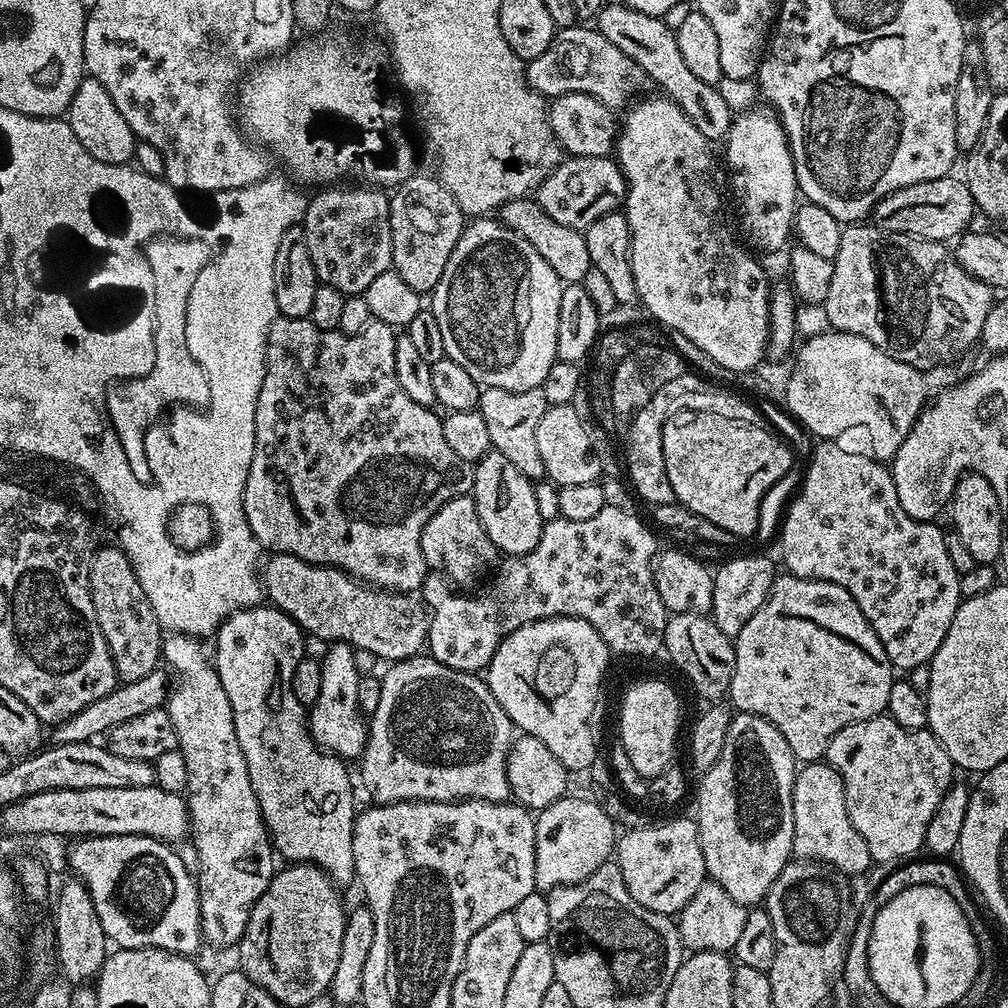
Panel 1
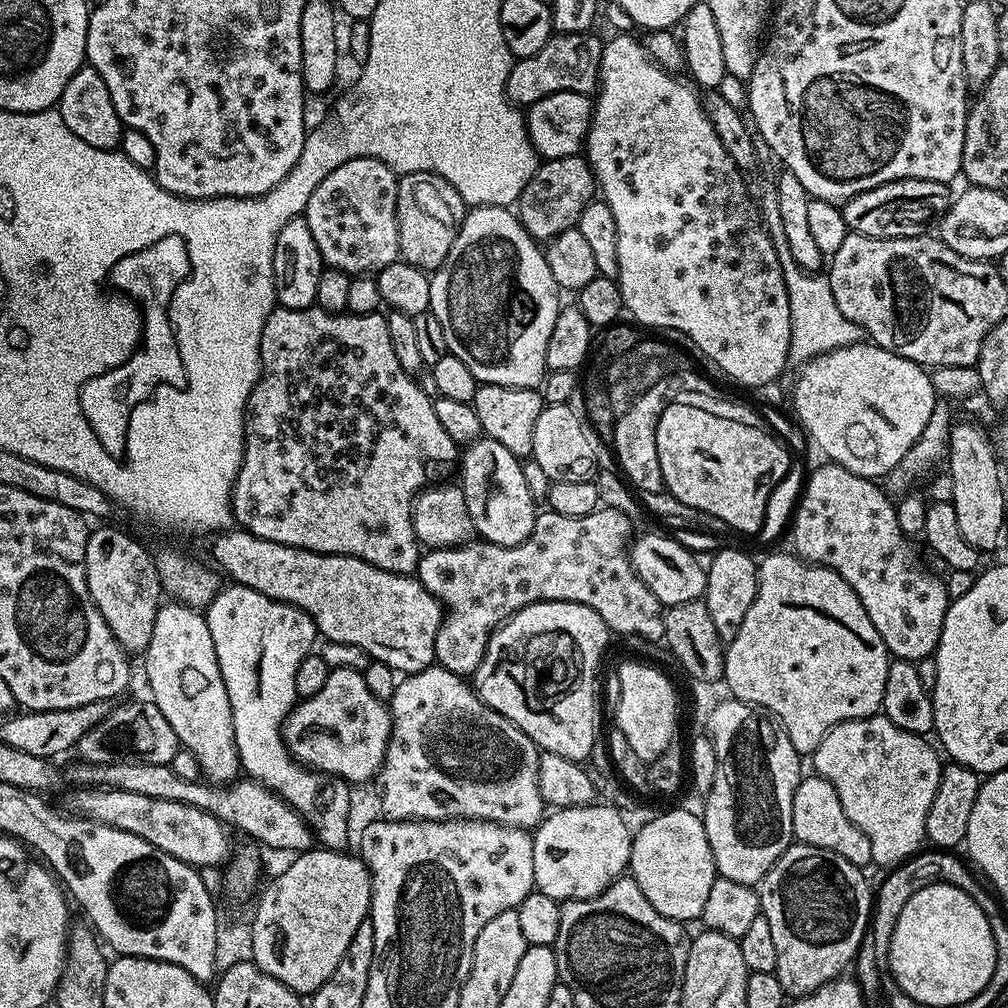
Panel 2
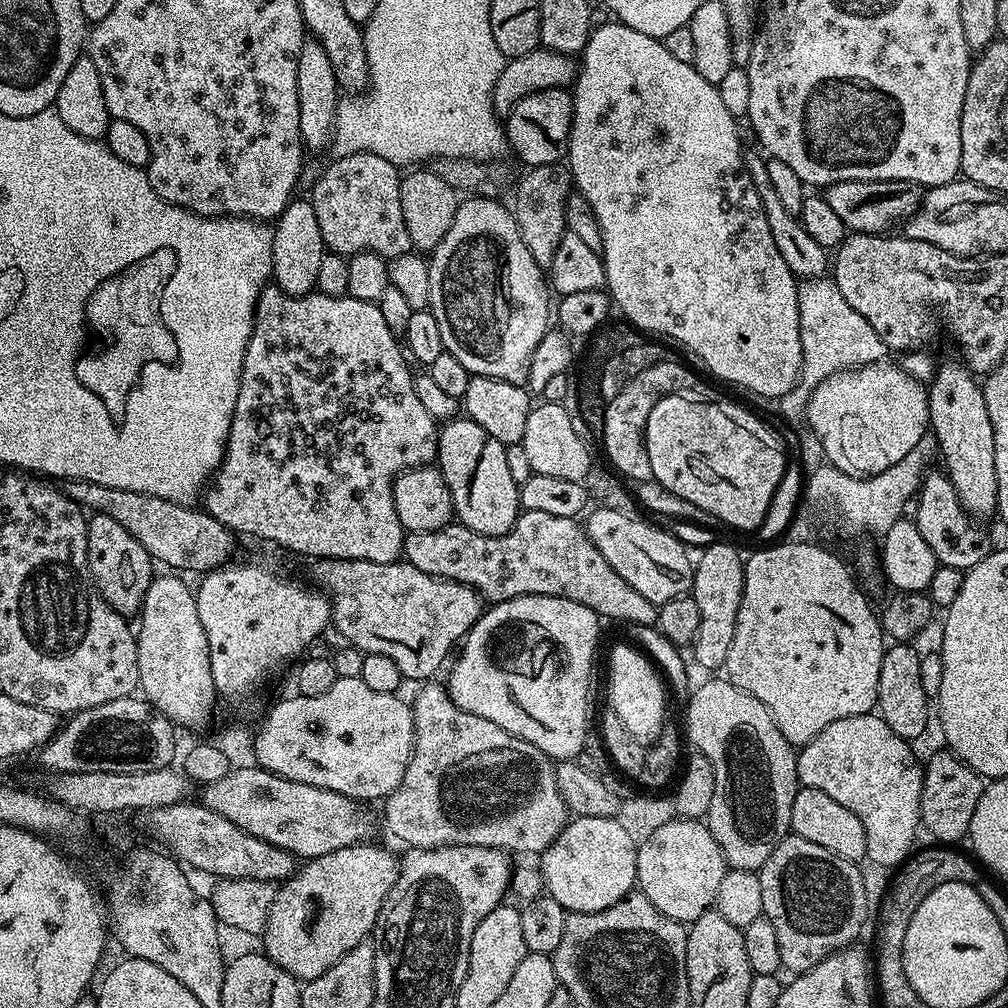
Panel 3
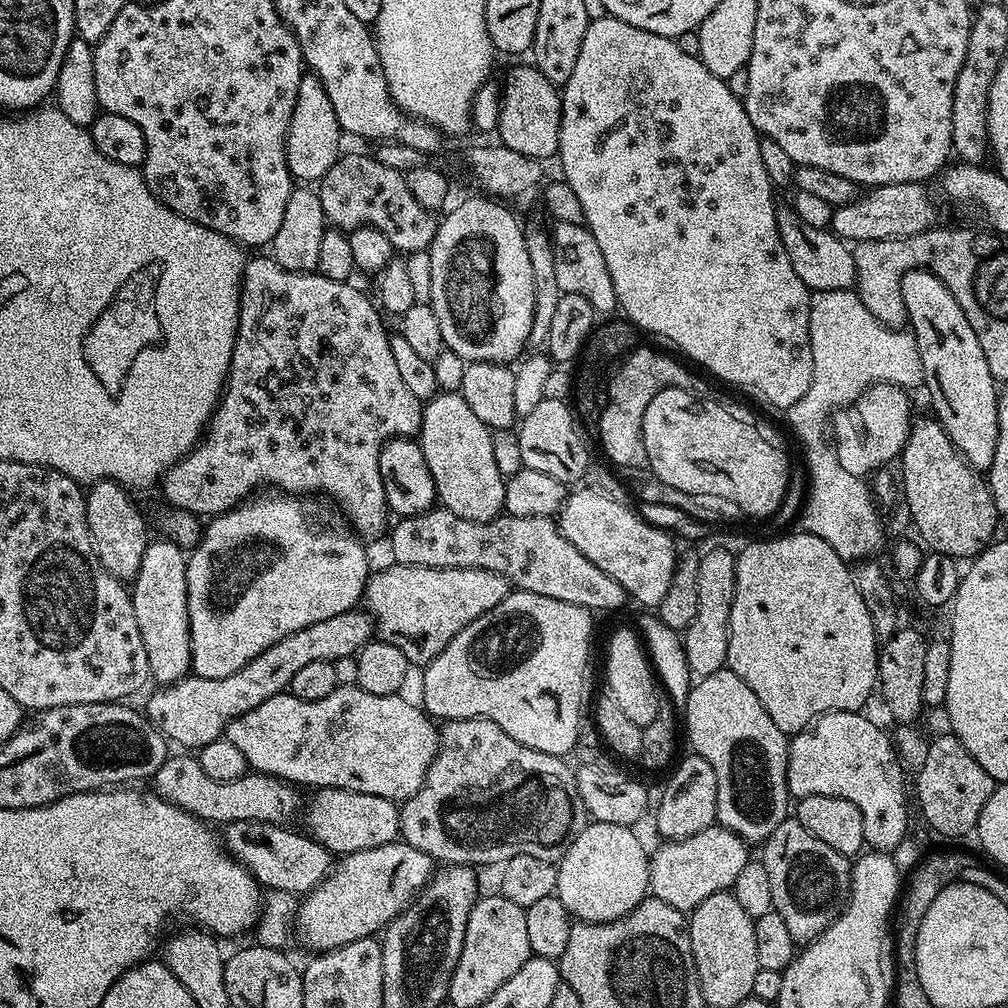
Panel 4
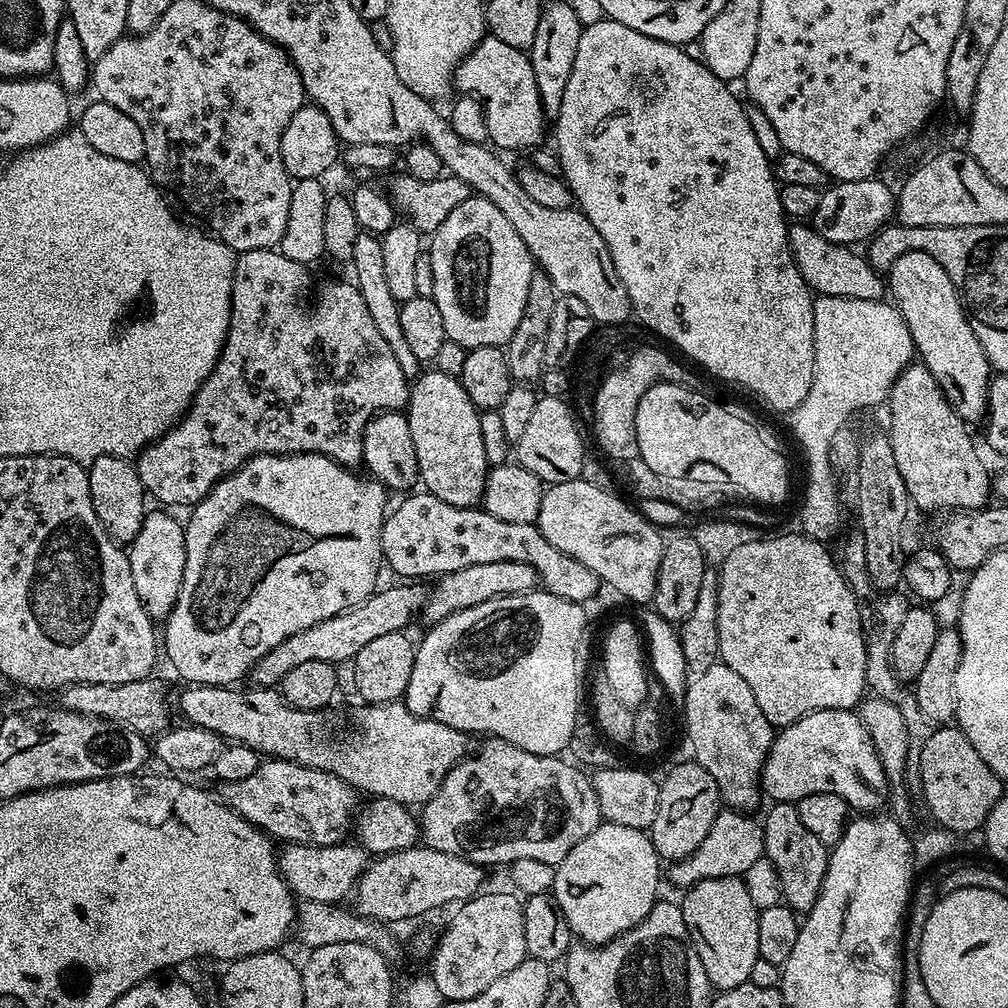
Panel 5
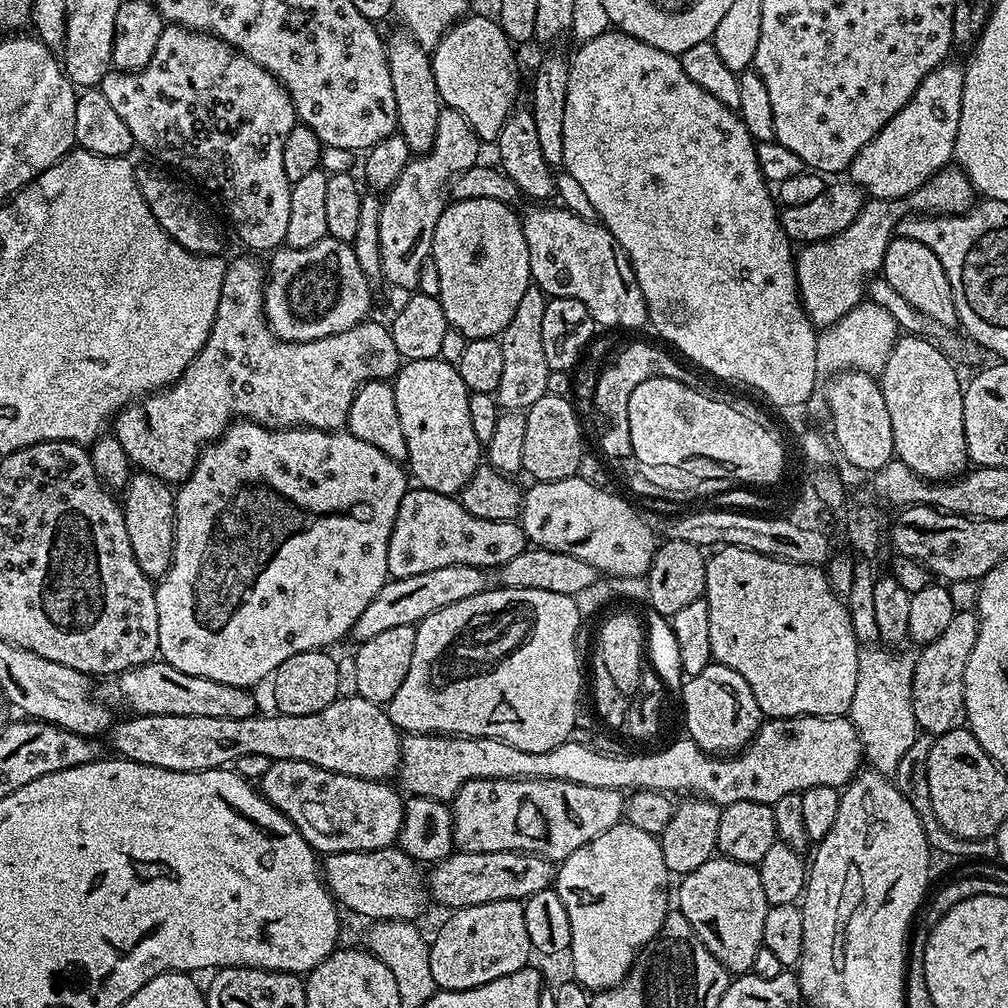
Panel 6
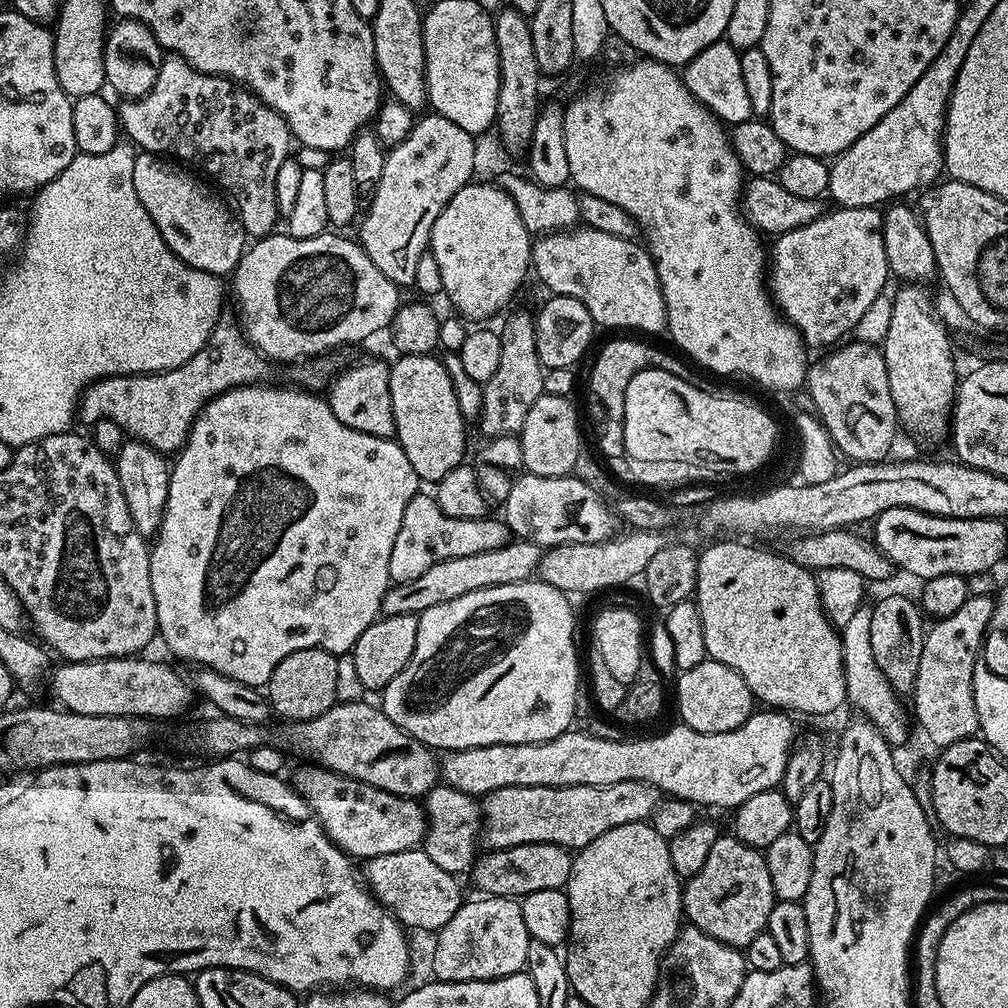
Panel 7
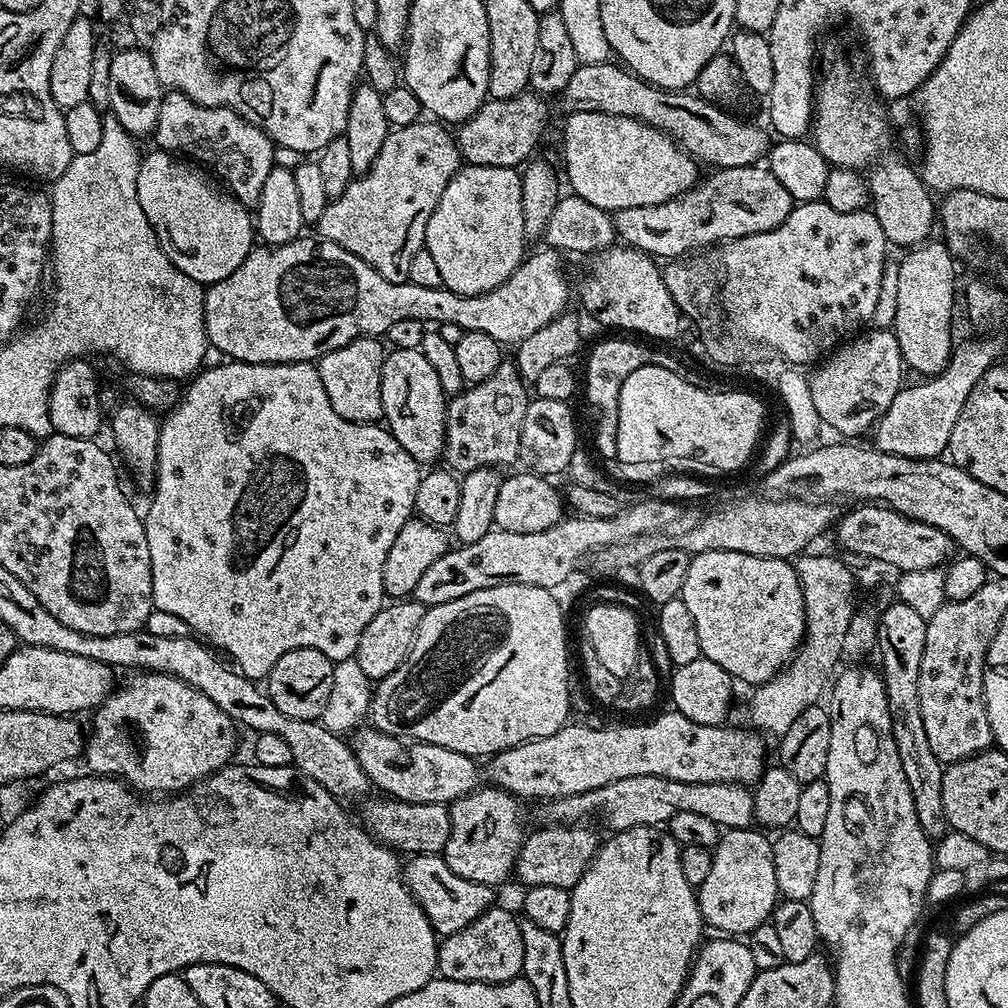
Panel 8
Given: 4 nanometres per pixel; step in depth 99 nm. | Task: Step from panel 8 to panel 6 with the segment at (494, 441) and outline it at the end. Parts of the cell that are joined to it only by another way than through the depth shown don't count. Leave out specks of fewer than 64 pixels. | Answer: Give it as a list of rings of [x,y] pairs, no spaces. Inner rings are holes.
[[[535,286],[525,287],[522,298],[514,310],[514,318],[498,337],[502,346],[502,378],[495,390],[496,403],[509,412],[524,412],[538,398],[548,395],[548,363],[546,350],[542,350],[542,318],[546,314],[549,297]]]

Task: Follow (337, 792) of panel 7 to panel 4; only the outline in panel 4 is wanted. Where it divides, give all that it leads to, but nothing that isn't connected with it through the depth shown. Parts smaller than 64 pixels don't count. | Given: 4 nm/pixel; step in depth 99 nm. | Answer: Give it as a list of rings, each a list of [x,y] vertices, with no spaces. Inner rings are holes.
[[[169,755],[154,777],[156,795],[168,800],[174,806],[199,816],[205,822],[220,824],[219,826],[251,820],[287,825],[292,822],[288,820],[294,819],[295,816],[297,819],[302,808],[302,800],[300,804],[300,796],[296,793],[299,792],[297,785],[289,784],[279,776],[270,776],[255,770],[249,771],[247,776],[234,778],[230,782],[218,782],[218,778],[206,775],[206,770],[202,770],[200,761],[195,755],[180,755],[184,756]]]

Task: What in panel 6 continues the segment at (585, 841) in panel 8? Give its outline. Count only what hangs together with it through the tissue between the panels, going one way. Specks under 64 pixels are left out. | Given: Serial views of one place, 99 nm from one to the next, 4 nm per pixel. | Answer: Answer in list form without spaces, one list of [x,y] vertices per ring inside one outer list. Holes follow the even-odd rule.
[[[453,851],[451,856],[444,860],[438,860],[431,865],[426,876],[426,887],[431,899],[440,904],[445,904],[448,910],[465,908],[466,906],[482,906],[486,902],[498,902],[499,900],[519,900],[521,902],[533,896],[535,892],[541,892],[553,887],[556,878],[557,865],[547,860],[544,856],[530,856],[526,852],[462,852]]]

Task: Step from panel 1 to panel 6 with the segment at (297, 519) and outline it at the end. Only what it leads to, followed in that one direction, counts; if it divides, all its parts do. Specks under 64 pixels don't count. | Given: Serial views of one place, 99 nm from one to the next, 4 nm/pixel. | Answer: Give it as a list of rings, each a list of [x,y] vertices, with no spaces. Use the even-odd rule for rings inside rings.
[[[244,255],[248,256],[240,256],[237,260],[229,259],[227,261],[228,269],[226,270],[226,278],[222,278],[222,294],[218,298],[216,316],[208,329],[206,342],[199,354],[194,358],[194,362],[190,362],[190,366],[186,366],[184,373],[176,379],[176,383],[171,385],[171,387],[161,388],[159,392],[154,392],[141,399],[132,401],[131,404],[126,405],[125,408],[115,413],[114,416],[114,435],[118,438],[118,442],[122,442],[122,450],[126,450],[128,461],[139,471],[154,474],[173,486],[179,486],[188,479],[188,476],[194,470],[194,466],[199,462],[200,455],[204,452],[204,449],[216,440],[219,440],[220,435],[233,422],[246,419],[251,420],[254,424],[262,424],[266,428],[317,428],[323,432],[334,432],[343,429],[347,425],[350,402],[354,402],[354,394],[364,385],[364,381],[391,381],[400,370],[402,361],[398,354],[398,346],[394,346],[394,338],[391,331],[385,325],[383,328],[382,325],[375,324],[375,319],[372,318],[364,320],[361,324],[350,326],[350,330],[342,330],[340,334],[330,334],[326,338],[318,338],[314,342],[286,342],[277,338],[270,330],[268,319],[264,316],[265,265],[263,263],[259,264],[256,261],[259,259],[255,255]]]

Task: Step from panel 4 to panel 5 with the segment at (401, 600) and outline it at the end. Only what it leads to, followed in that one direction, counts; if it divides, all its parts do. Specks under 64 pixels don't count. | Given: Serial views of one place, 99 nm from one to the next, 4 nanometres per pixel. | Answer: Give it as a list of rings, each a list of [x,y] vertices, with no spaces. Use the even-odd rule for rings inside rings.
[[[482,562],[441,576],[435,584],[436,589],[427,593],[423,611],[432,622],[444,620],[451,612],[493,600],[495,596],[521,596],[524,592],[537,591],[538,577],[534,566],[526,566],[526,562]]]

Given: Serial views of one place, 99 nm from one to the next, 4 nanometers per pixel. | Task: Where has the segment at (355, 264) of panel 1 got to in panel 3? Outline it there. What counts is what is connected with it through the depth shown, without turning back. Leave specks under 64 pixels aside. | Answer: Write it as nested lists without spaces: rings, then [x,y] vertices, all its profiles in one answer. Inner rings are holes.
[[[369,152],[344,156],[332,163],[310,193],[325,249],[345,258],[375,254],[389,262],[409,255],[413,246],[406,230],[406,218],[402,218],[402,176],[396,173],[397,165]]]

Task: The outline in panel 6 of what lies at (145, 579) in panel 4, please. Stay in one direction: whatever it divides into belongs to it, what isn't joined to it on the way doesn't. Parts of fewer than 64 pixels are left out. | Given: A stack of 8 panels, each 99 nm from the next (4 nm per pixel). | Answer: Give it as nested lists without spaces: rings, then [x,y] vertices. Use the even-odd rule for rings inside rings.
[[[133,471],[128,487],[122,494],[122,507],[126,534],[130,534],[130,546],[134,546],[134,558],[149,578],[159,578],[168,573],[172,565],[174,534],[176,533],[176,497],[173,485],[149,472]]]

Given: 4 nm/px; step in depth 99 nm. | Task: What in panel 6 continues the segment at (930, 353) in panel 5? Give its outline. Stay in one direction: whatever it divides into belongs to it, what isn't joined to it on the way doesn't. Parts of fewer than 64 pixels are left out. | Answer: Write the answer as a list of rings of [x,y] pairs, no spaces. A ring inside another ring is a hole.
[[[896,236],[886,246],[882,277],[923,314],[932,315],[944,326],[953,327],[957,323],[956,303],[950,290],[950,278],[946,278],[946,270],[942,270],[942,262],[934,255],[930,246],[922,246],[922,242],[914,242],[914,238]]]

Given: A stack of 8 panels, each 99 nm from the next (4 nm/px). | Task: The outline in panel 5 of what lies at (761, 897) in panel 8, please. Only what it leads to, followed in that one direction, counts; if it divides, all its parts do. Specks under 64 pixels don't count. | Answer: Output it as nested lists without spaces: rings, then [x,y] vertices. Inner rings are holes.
[[[723,876],[722,878],[706,878],[692,885],[683,893],[684,900],[679,901],[682,918],[690,930],[693,946],[698,950],[698,958],[702,958],[702,966],[706,966],[706,978],[720,992],[728,992],[750,981],[750,970],[754,970],[754,962],[760,960],[758,950],[758,918],[760,909],[754,906],[754,898],[739,876]]]

